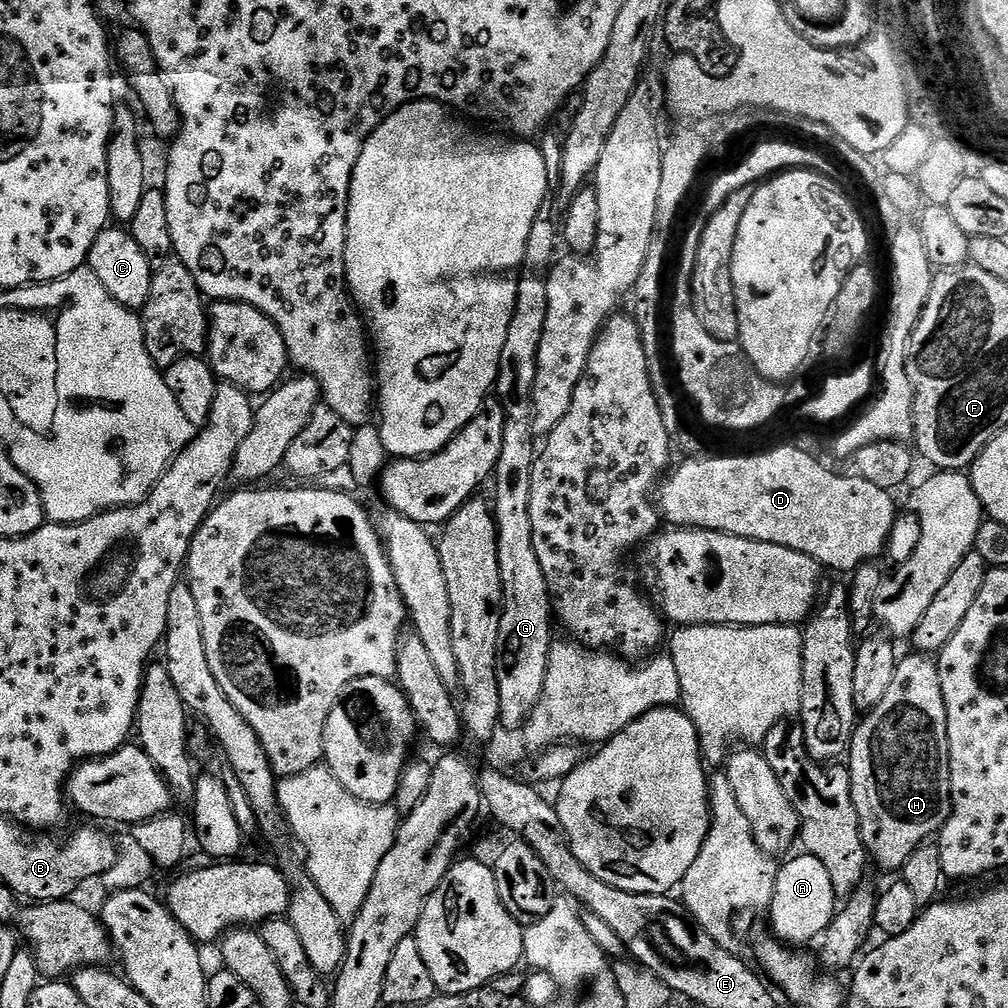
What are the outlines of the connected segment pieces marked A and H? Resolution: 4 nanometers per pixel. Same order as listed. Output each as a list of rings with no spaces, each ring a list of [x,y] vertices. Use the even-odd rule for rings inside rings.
[[[807,854],[799,855],[793,860],[785,859],[783,861],[785,864],[781,863],[777,867],[774,894],[770,905],[771,935],[789,946],[804,946],[807,945],[804,944],[807,940],[815,941],[823,937],[838,911],[834,882],[830,882],[830,874],[826,871],[826,866],[822,866],[818,858]]]
[[[911,654],[899,661],[894,682],[886,690],[886,698],[857,723],[852,733],[852,747],[846,753],[846,767],[858,810],[860,837],[869,857],[880,868],[899,873],[904,863],[921,844],[931,841],[952,813],[952,783],[948,757],[948,719],[942,698],[942,682],[937,661],[928,654]]]

